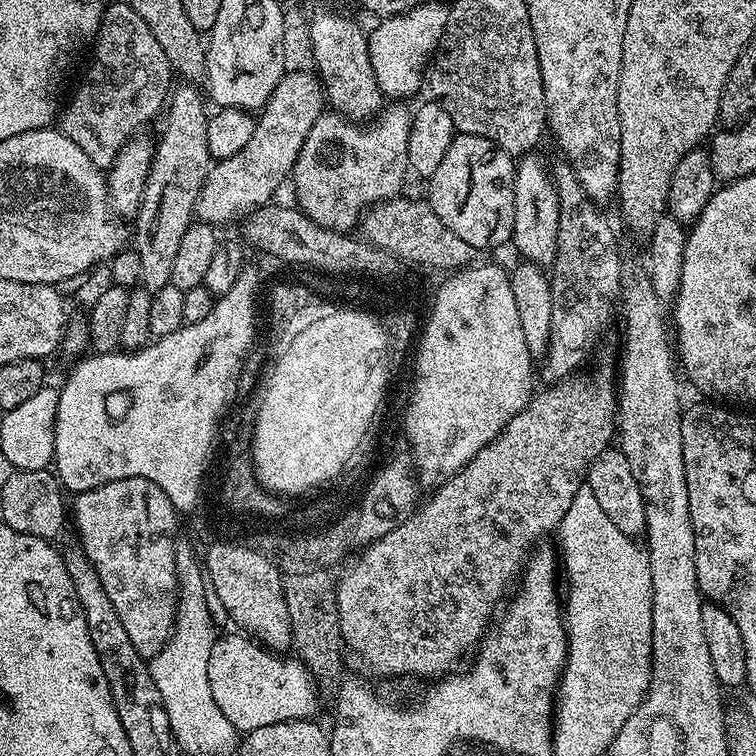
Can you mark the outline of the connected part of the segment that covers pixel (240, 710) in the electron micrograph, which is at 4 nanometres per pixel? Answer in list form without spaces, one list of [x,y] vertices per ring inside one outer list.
[[[236,633],[219,635],[209,659],[211,694],[230,724],[247,734],[275,722],[313,719],[322,696],[312,672],[298,658],[281,661],[251,637]]]

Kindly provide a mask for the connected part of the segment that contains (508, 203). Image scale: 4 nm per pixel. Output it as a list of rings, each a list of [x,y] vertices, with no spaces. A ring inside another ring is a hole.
[[[458,134],[446,150],[446,158],[427,181],[426,202],[471,248],[507,245],[514,230],[514,182],[517,161],[486,138]]]

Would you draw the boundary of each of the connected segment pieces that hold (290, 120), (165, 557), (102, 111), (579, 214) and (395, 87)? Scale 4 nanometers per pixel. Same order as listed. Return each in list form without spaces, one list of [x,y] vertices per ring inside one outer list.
[[[312,70],[285,71],[274,88],[274,94],[259,113],[254,138],[250,138],[250,142],[246,142],[246,146],[242,146],[234,158],[213,163],[196,203],[195,219],[201,224],[221,226],[231,220],[239,221],[255,208],[269,203],[275,197],[272,195],[279,190],[280,183],[283,180],[285,183],[291,177],[298,150],[302,150],[302,142],[306,142],[310,126],[314,126],[314,122],[318,122],[325,111],[324,88],[320,85],[319,75]]]
[[[122,478],[121,480],[111,480],[102,486],[98,486],[94,490],[86,490],[79,493],[75,497],[76,505],[71,505],[70,516],[76,519],[76,532],[80,535],[78,547],[86,554],[86,558],[90,558],[90,562],[94,566],[94,570],[98,574],[98,578],[102,582],[102,586],[106,586],[106,594],[110,598],[110,602],[114,602],[114,610],[118,610],[118,618],[122,618],[122,626],[129,636],[130,642],[134,642],[134,650],[138,650],[138,654],[142,654],[145,658],[151,658],[166,646],[166,642],[172,637],[172,631],[176,625],[176,597],[178,589],[176,586],[176,542],[178,533],[176,533],[176,519],[178,513],[173,508],[170,498],[166,498],[166,494],[162,494],[162,490],[158,486],[154,486],[154,482],[150,482],[146,478]]]
[[[125,2],[109,3],[91,48],[92,65],[89,66],[84,81],[77,86],[76,93],[69,98],[68,105],[65,108],[63,105],[58,116],[58,127],[66,134],[66,138],[70,138],[70,142],[74,142],[86,153],[90,162],[107,170],[111,168],[122,146],[126,146],[126,142],[143,129],[140,127],[150,123],[156,115],[161,115],[174,84],[174,73],[171,62],[167,60],[165,51],[154,38],[149,26]]]
[[[567,162],[559,163],[553,163],[550,168],[558,190],[558,250],[550,265],[554,298],[552,342],[542,360],[548,382],[559,382],[583,369],[580,367],[591,358],[596,343],[611,326],[622,292],[616,236],[607,218],[596,209],[597,201],[589,200],[586,190],[582,190],[582,182],[576,180],[572,167]]]
[[[421,2],[397,16],[383,17],[377,23],[380,25],[374,30],[371,29],[368,38],[370,66],[374,66],[374,78],[378,78],[378,86],[384,91],[385,97],[404,102],[409,99],[407,96],[414,95],[422,88],[432,58],[444,37],[448,10],[447,3]]]

